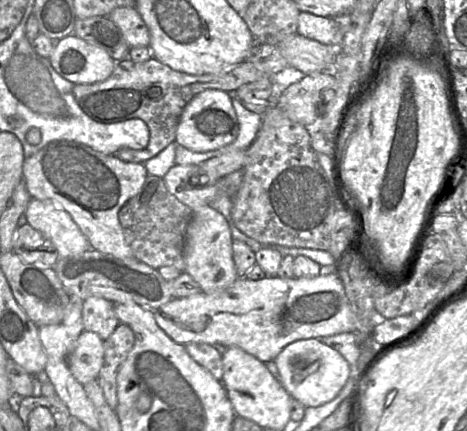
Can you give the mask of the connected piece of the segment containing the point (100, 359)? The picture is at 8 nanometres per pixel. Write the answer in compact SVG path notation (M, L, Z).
M90 331L81 333L68 356L68 366L81 384L98 379L104 364L104 352L104 340L98 334Z

